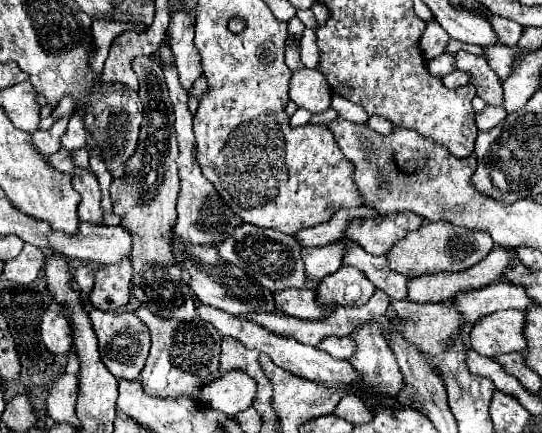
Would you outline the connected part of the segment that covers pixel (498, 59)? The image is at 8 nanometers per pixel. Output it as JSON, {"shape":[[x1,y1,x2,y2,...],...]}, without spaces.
{"shape":[[517,45,513,47,485,47,485,55,493,71,501,77,507,79,509,73,513,73,515,63,517,63]]}

